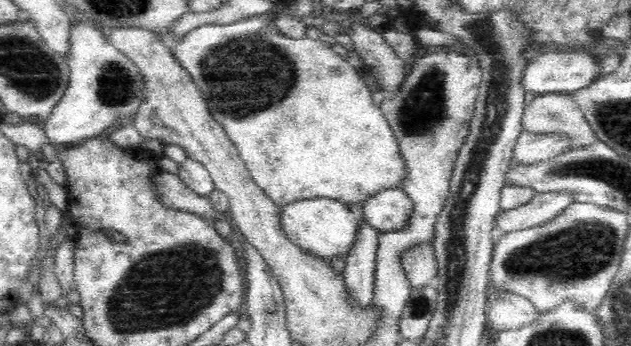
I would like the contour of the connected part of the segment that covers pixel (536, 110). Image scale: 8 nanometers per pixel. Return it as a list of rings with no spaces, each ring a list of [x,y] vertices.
[[[566,93],[537,96],[524,109],[522,130],[533,134],[561,134],[567,138],[566,151],[584,150],[598,141],[589,122],[583,117],[583,112],[579,110],[579,106],[573,100],[573,96]]]

